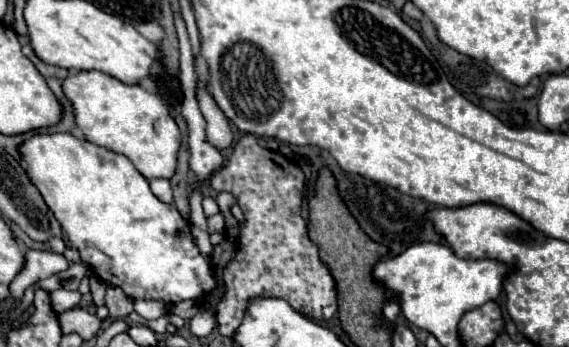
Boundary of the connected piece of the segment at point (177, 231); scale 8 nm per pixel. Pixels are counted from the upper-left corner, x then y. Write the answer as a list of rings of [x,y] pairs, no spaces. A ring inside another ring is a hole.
[[[68,132],[34,134],[18,146],[18,154],[22,162],[26,162],[26,174],[32,184],[36,184],[66,236],[78,248],[82,262],[90,264],[102,282],[120,286],[134,300],[164,300],[166,304],[200,298],[214,288],[212,262],[198,252],[188,222],[172,204],[164,204],[152,194],[148,180],[126,156],[80,140]]]

